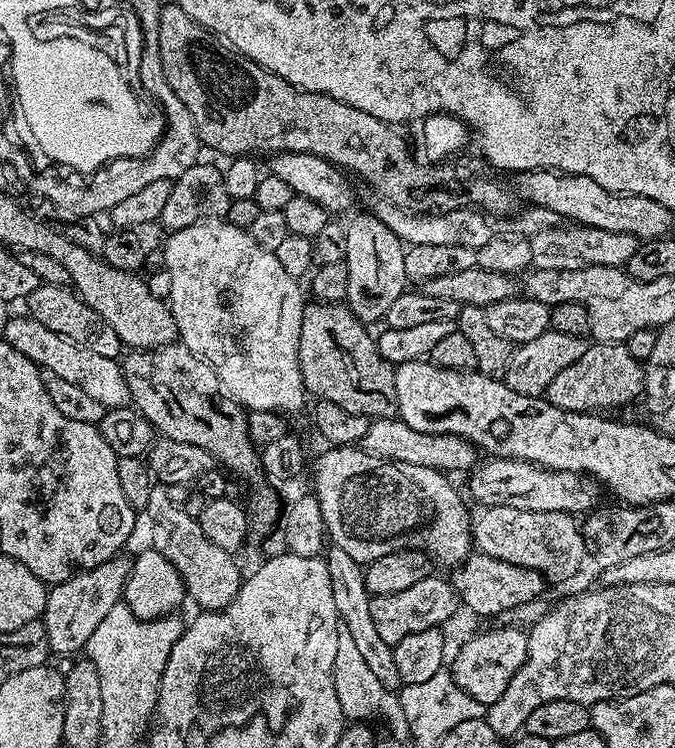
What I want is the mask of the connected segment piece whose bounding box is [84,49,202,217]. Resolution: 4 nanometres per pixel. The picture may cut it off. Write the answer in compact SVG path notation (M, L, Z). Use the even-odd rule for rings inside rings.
M156 49L156 68L148 68L148 72L141 73L140 85L149 90L150 94L159 102L163 108L165 129L164 135L159 142L145 157L124 157L111 161L112 172L105 171L99 175L90 189L84 193L84 208L88 208L88 217L101 215L100 212L111 211L114 205L122 202L125 198L138 193L145 186L152 182L162 180L174 181L199 161L202 145L200 135L196 132L194 120L186 104L178 98L170 84L166 82L165 72L162 70L162 58L159 49ZM108 172L108 173L107 173ZM105 174L105 176L103 176Z

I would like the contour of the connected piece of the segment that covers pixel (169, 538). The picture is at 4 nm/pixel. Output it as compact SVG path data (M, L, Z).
M154 486L150 490L150 502L146 509L146 515L152 519L152 540L151 547L157 552L161 552L163 556L171 562L174 570L178 570L180 581L184 583L184 591L189 601L193 600L200 610L215 610L217 608L225 608L225 606L233 600L238 594L242 583L242 575L240 576L240 568L236 565L237 557L226 550L218 550L218 546L214 546L206 534L202 534L202 526L197 517L191 516L188 509L170 502L170 494L167 487Z

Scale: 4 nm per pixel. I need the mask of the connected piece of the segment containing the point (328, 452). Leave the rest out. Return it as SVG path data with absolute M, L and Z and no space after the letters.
M328 446L323 450L325 452L316 460L314 495L321 504L322 518L331 543L341 547L357 563L367 566L386 554L419 545L419 528L424 528L423 551L427 552L437 565L459 566L473 555L473 517L471 515L468 517L468 508L464 505L459 490L448 481L451 479L445 473L433 468L396 464L393 460L383 460L359 446L347 448Z

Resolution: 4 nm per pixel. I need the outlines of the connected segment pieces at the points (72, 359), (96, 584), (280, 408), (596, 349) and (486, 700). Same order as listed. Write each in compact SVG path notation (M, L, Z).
M29 316L8 321L2 336L19 353L34 361L37 367L50 369L66 382L74 382L82 390L86 390L86 394L91 394L97 402L102 402L106 410L129 407L132 398L130 386L126 384L123 367L117 359L105 358L102 354L71 341L66 334L55 334Z
M124 556L108 559L98 566L77 572L66 582L53 585L48 592L41 616L48 647L56 655L72 654L85 649L91 634L116 604L121 603L125 582L131 572L131 561Z
M226 218L199 220L167 238L162 244L163 267L171 275L167 301L176 319L179 343L215 368L224 392L245 409L281 414L300 409L306 399L298 362L298 342L306 307L306 296L304 300L300 293L301 281L286 274L273 249L262 247L249 229L232 225Z
M592 342L585 354L550 382L546 398L554 406L567 412L600 412L602 408L622 406L643 395L644 366L630 354L624 342Z
M523 627L516 628L492 628L489 632L480 632L472 636L456 652L456 657L451 657L450 671L458 686L466 690L482 705L493 704L502 698L506 686L510 686L510 680L522 666L528 657L528 632Z

